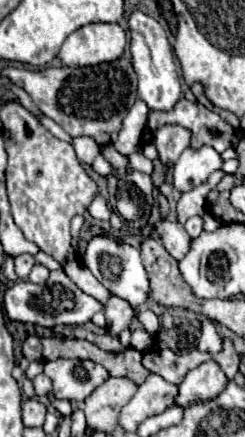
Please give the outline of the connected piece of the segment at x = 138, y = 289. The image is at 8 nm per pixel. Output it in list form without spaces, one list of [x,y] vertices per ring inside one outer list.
[[[94,236],[86,248],[84,264],[86,264],[86,268],[90,268],[90,272],[98,278],[100,284],[104,284],[114,296],[126,300],[132,308],[138,308],[140,304],[144,304],[148,300],[150,282],[148,282],[148,276],[146,276],[138,248],[134,248],[130,244],[118,244],[110,238]]]

